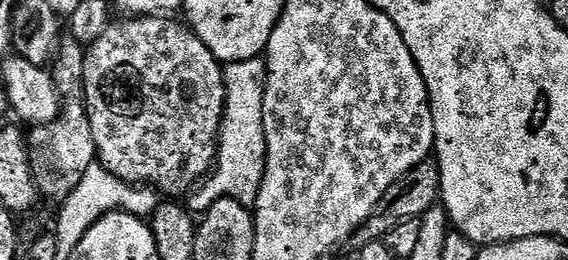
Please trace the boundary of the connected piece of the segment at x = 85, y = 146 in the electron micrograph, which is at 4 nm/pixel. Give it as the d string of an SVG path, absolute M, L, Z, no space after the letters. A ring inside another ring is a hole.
M75 41L67 42L61 42L54 55L56 89L62 100L60 116L44 127L31 128L28 149L28 164L32 166L32 180L36 183L37 192L53 199L56 205L74 193L78 181L82 181L82 173L86 173L86 169L97 162L94 135L90 133L90 121L83 98L78 94L77 77L84 73L85 48ZM72 75L76 75L76 79Z

